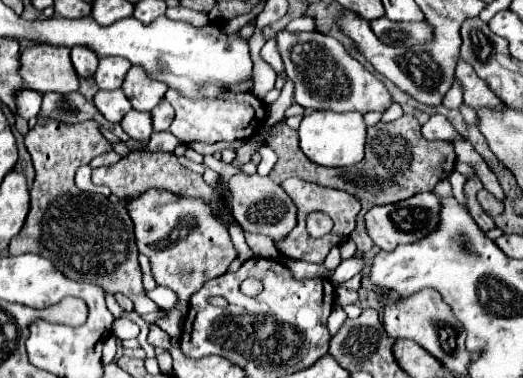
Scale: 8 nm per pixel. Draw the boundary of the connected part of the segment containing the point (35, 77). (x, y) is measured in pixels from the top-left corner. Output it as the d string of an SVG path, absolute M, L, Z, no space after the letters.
M33 45L21 53L19 67L27 89L39 93L73 93L79 89L79 75L69 59L69 47Z

